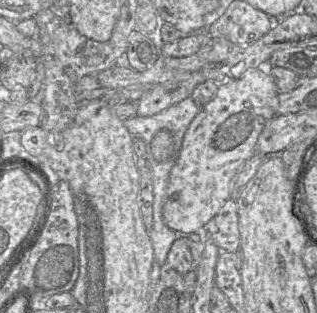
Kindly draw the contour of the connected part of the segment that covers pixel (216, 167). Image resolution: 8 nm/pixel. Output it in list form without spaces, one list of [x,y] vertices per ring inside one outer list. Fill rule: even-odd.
[[[267,69],[247,70],[240,78],[219,83],[216,96],[200,109],[184,134],[177,161],[170,171],[163,220],[178,235],[204,232],[223,204],[230,199],[230,183],[242,166],[256,154],[257,140],[266,124],[277,115],[278,90]]]

